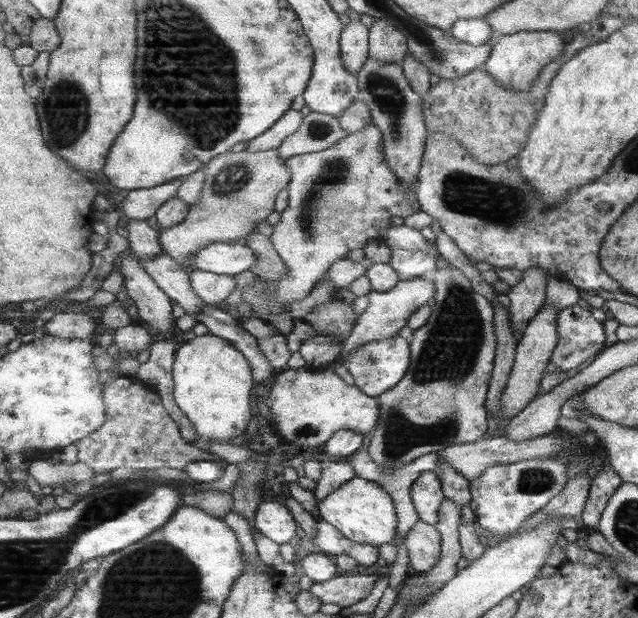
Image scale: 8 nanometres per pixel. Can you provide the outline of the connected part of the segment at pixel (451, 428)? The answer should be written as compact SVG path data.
M456 266L437 270L433 275L438 287L434 313L428 324L414 333L413 361L402 382L378 398L382 408L381 426L373 433L371 456L381 466L398 468L432 452L484 439L490 430L488 399L494 370L497 368L497 310L492 302L472 288L472 282Z

